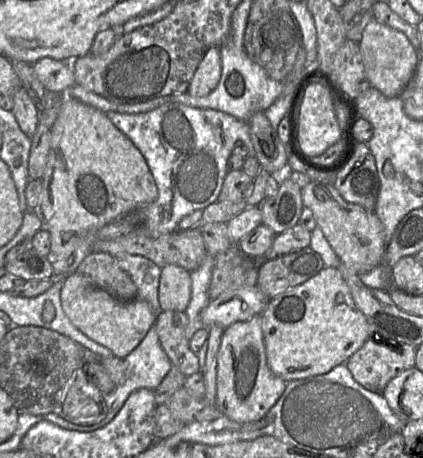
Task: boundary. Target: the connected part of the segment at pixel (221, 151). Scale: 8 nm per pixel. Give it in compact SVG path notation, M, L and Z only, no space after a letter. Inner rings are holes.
M166 102L145 113L127 114L109 111L106 115L139 149L153 175L158 189L156 200L145 204L144 207L136 208L144 212L144 224L153 238L173 232L185 216L195 210L203 210L217 201L228 173L227 161L232 155L237 140L245 144L249 151L248 156L255 155L248 121L239 120L221 111L193 108L178 102Z

